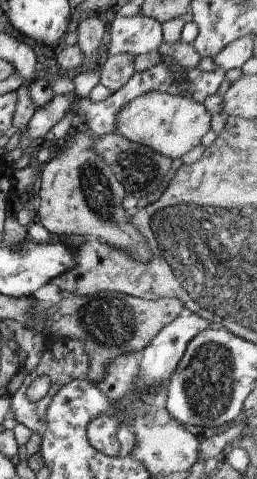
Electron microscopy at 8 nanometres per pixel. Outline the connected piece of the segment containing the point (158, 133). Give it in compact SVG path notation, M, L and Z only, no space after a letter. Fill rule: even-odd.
M148 92L127 103L121 109L117 115L114 133L149 147L173 159L177 164L182 155L186 155L196 145L200 145L200 139L210 131L210 118L211 113L203 103L195 102L180 94Z

